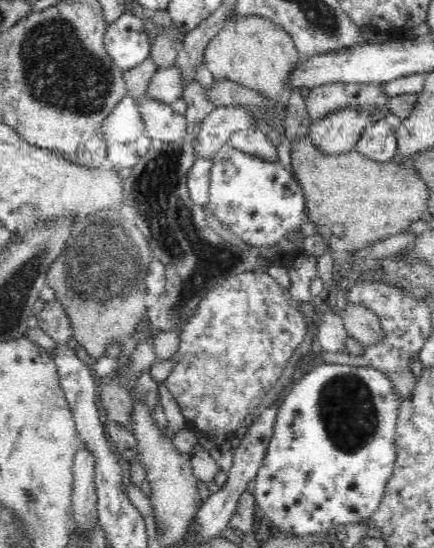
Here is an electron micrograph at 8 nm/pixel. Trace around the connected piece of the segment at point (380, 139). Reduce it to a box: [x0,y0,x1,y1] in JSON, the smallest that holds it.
[355,120,397,161]

